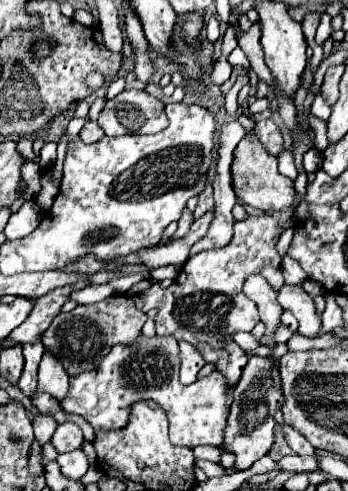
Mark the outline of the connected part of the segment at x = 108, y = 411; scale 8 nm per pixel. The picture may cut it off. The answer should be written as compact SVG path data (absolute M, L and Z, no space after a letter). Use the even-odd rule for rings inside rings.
M141 337L139 345L115 345L111 353L101 361L101 365L93 371L81 373L71 379L71 393L63 399L61 407L67 413L77 413L85 417L93 429L119 429L127 423L129 415L129 405L141 399L153 399L155 403L163 405L163 409L169 415L171 423L171 441L177 445L187 445L187 447L197 447L197 445L211 445L211 447L223 447L223 429L227 425L227 405L231 405L233 395L225 387L225 377L217 371L211 375L197 379L193 385L181 385L179 383L179 347L173 337L157 337L157 339L147 339ZM171 363L177 365L177 369L159 369L159 367L169 367Z

